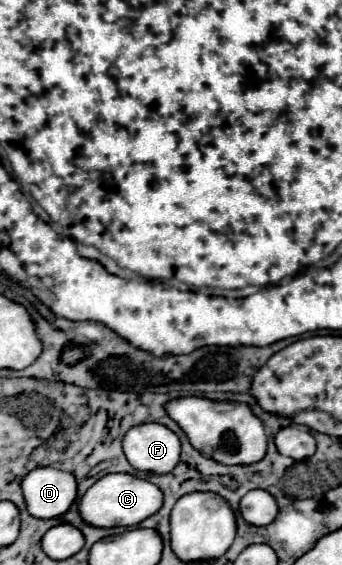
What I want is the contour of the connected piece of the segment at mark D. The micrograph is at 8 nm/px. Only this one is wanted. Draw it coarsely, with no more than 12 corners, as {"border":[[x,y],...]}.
{"border":[[36,468],[22,480],[26,510],[56,518],[76,498],[72,474]]}

